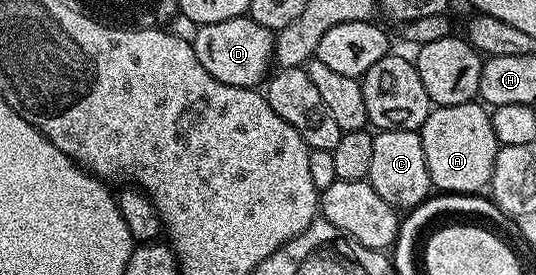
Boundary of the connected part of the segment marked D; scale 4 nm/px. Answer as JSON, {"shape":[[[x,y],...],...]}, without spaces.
{"shape":[[[249,16],[208,22],[199,25],[196,40],[193,44],[196,60],[208,68],[216,80],[233,86],[249,86],[258,88],[267,81],[274,62],[275,31],[256,24]]]}

